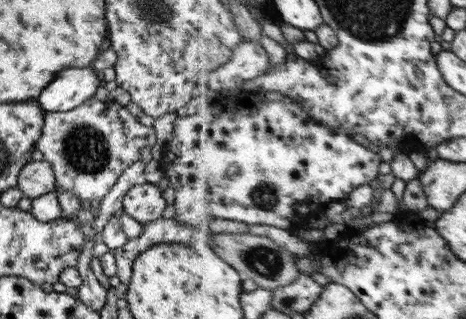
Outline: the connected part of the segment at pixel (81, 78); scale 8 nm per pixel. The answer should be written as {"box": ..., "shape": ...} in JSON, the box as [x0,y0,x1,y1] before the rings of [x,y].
{"box":[37,67,99,112],"shape":[[[91,67],[67,69],[41,91],[37,101],[45,112],[71,111],[93,99],[99,85],[99,77]]]}

